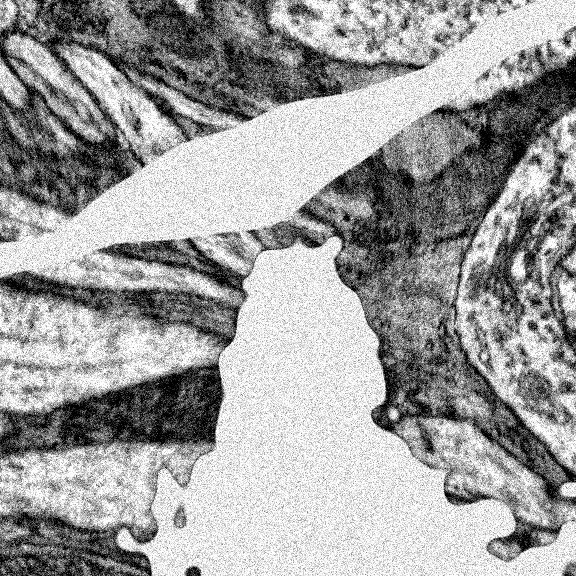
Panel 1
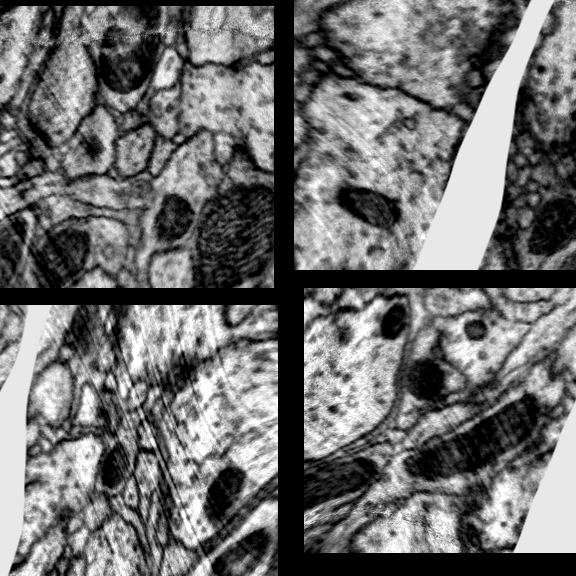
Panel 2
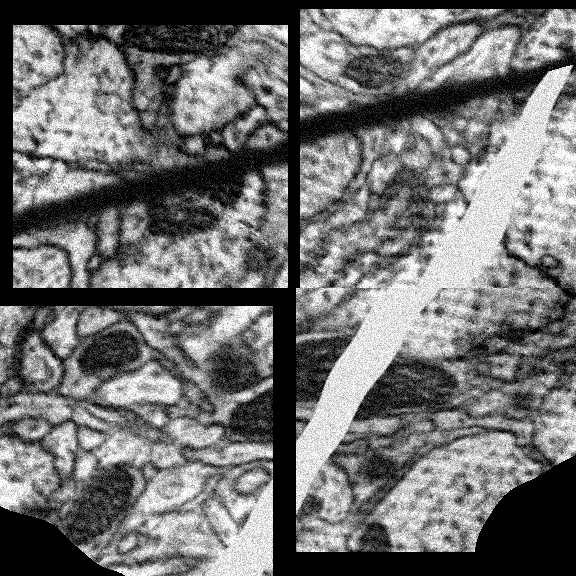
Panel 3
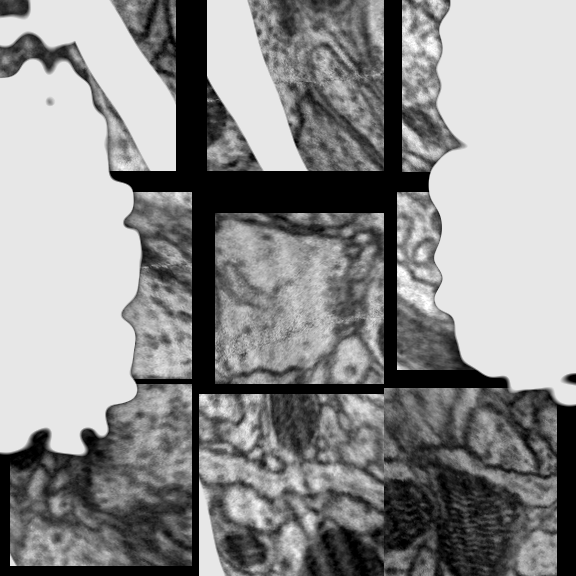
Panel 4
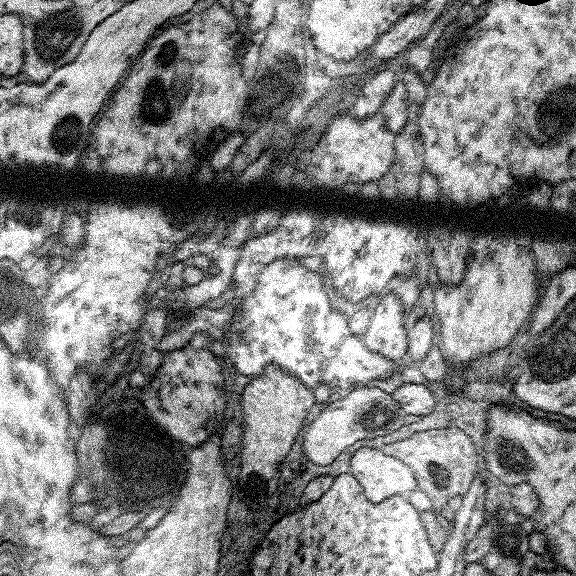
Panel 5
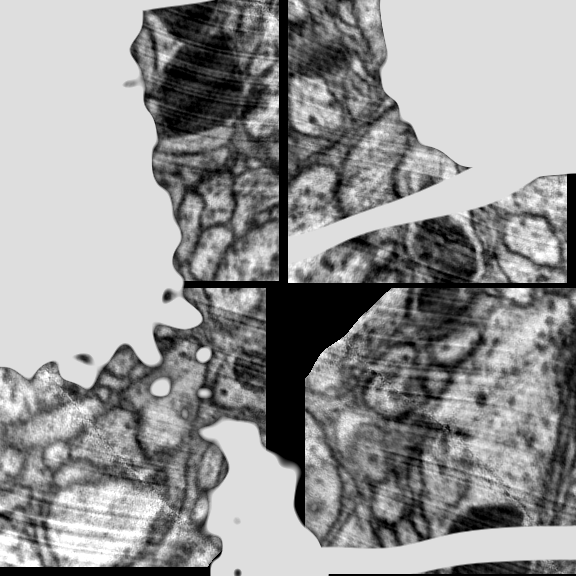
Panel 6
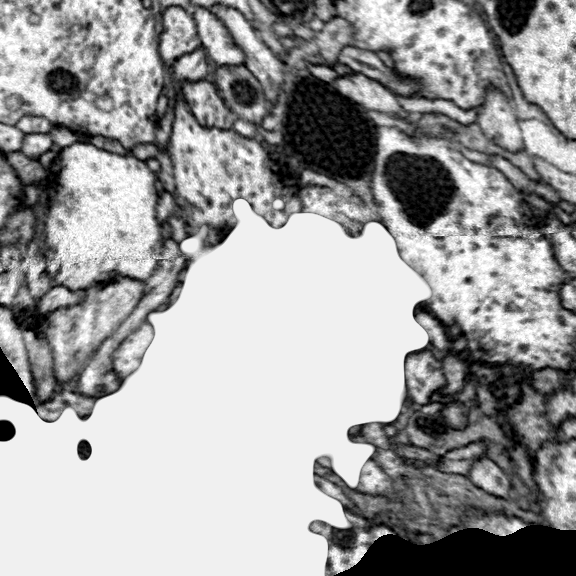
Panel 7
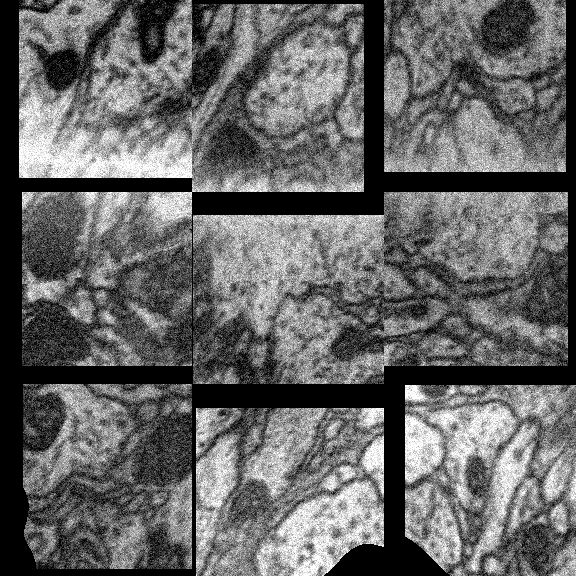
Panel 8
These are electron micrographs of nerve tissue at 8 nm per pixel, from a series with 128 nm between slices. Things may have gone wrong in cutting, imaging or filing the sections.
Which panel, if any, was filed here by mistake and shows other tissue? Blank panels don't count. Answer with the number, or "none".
1

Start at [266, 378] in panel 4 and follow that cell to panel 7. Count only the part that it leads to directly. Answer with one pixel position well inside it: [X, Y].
[54, 299]

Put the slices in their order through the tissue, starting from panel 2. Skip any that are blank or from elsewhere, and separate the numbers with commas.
2, 3, 4, 7, 6, 5, 8

